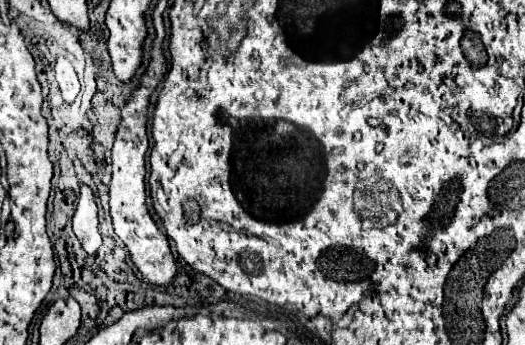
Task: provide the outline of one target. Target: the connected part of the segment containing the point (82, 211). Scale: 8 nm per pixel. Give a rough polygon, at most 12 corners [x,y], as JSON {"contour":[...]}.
{"contour":[[81,186],[73,232],[87,254],[101,246],[97,204],[89,186]]}

